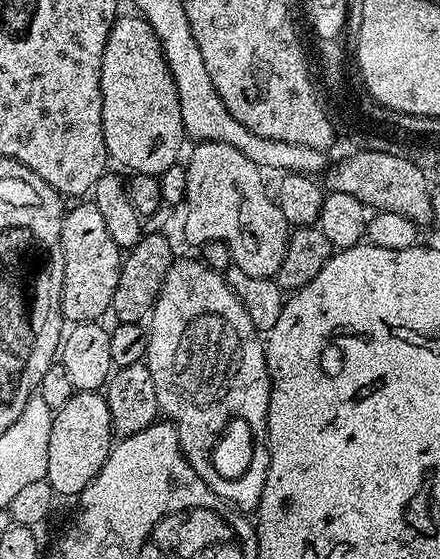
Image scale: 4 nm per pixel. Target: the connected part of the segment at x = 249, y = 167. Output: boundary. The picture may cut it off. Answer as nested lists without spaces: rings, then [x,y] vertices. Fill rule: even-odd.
[[[196,142],[192,155],[186,158],[186,196],[184,202],[188,211],[184,214],[184,234],[192,242],[203,244],[210,241],[224,241],[232,253],[232,260],[247,274],[275,279],[286,256],[290,227],[282,208],[275,197],[268,195],[264,187],[265,175],[261,167],[254,164],[238,148],[221,142]]]

